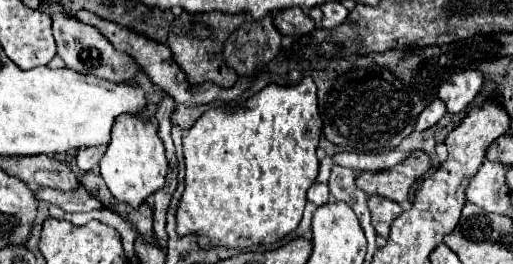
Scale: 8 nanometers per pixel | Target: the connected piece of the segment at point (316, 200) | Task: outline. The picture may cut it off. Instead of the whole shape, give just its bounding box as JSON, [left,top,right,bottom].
[308,183,330,205]

